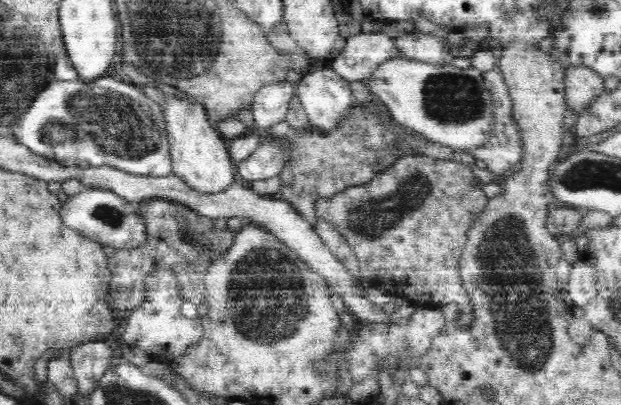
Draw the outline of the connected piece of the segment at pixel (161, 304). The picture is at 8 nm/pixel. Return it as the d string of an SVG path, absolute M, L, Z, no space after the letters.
M161 272L151 279L152 290L148 291L147 299L132 310L127 319L127 327L121 333L121 341L142 349L151 359L158 362L174 363L177 355L185 351L185 347L201 340L203 329L201 321L191 320L181 314L181 304L185 300L173 286L173 278L169 273Z

